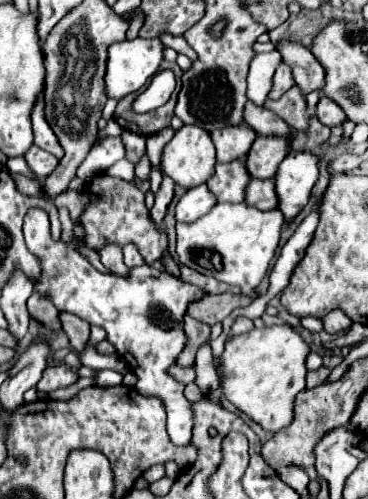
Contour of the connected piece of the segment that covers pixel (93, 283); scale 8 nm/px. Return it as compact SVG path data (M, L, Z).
M32 208L26 214L24 220L24 238L28 248L38 254L40 262L42 262L42 276L36 282L36 290L42 294L50 294L50 300L54 302L54 306L58 310L66 310L72 312L76 316L80 316L82 320L86 320L92 326L100 326L106 330L106 340L110 344L116 346L118 354L128 362L130 370L138 376L136 382L136 390L142 396L148 398L160 398L168 416L166 428L168 428L168 436L174 444L178 446L186 446L190 444L190 436L192 436L192 412L190 412L190 402L184 396L184 384L176 382L172 376L168 376L168 366L172 366L176 362L176 356L182 352L184 344L186 344L186 336L184 336L184 314L188 310L188 306L196 300L200 300L202 296L206 296L208 292L204 292L202 288L182 282L180 278L172 276L170 272L160 272L152 266L142 266L142 268L132 268L128 278L118 278L118 276L110 276L110 274L102 274L98 272L78 250L76 244L64 244L64 242L52 242L50 238L50 222L46 212L40 212L38 208Z

